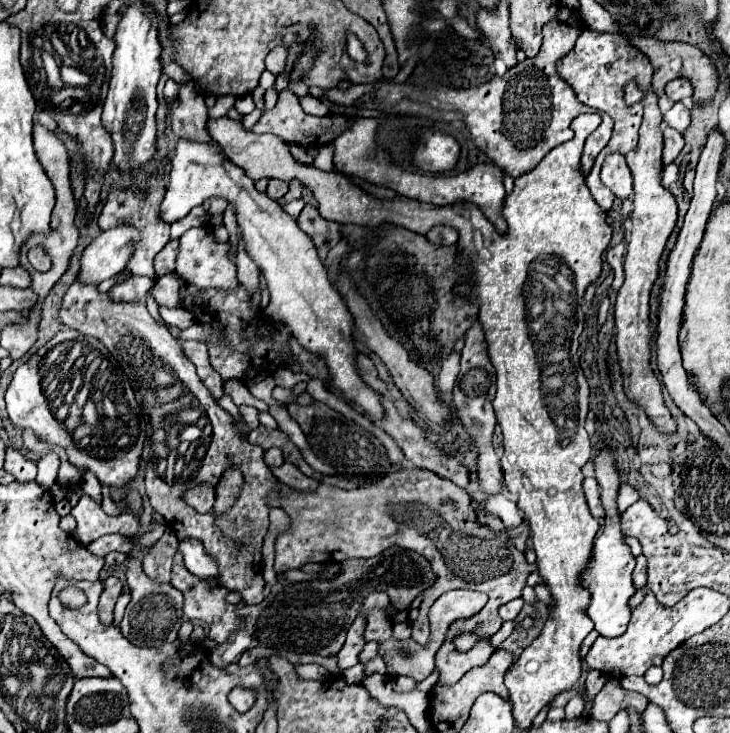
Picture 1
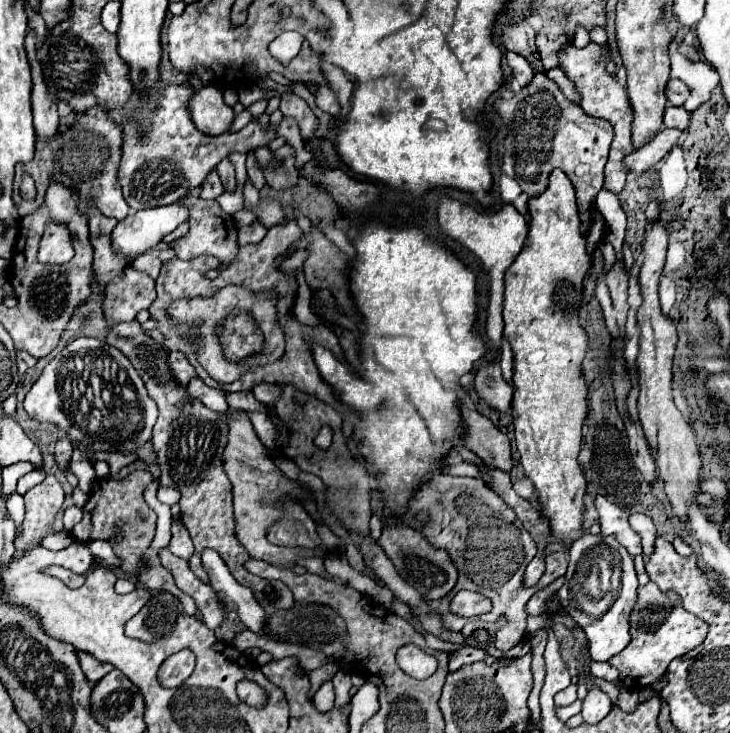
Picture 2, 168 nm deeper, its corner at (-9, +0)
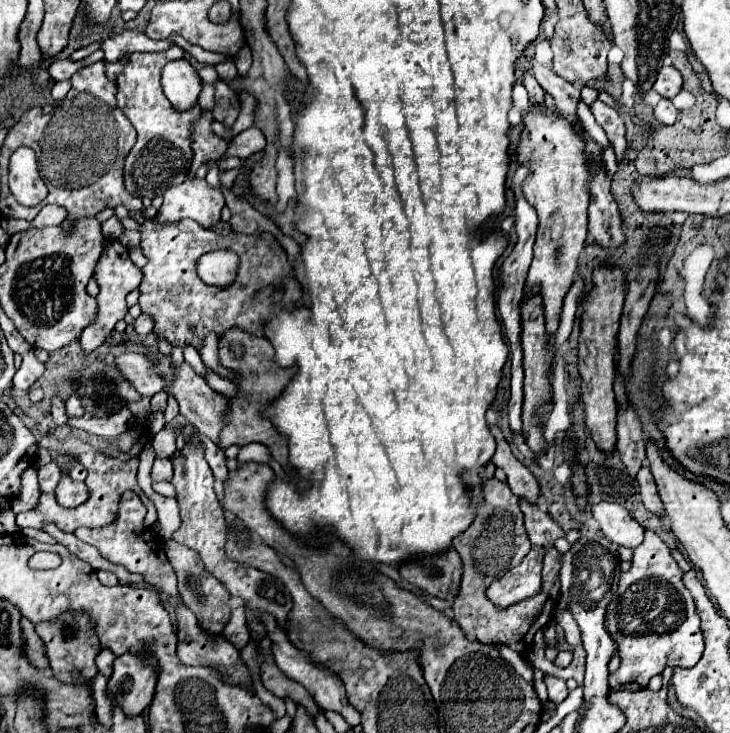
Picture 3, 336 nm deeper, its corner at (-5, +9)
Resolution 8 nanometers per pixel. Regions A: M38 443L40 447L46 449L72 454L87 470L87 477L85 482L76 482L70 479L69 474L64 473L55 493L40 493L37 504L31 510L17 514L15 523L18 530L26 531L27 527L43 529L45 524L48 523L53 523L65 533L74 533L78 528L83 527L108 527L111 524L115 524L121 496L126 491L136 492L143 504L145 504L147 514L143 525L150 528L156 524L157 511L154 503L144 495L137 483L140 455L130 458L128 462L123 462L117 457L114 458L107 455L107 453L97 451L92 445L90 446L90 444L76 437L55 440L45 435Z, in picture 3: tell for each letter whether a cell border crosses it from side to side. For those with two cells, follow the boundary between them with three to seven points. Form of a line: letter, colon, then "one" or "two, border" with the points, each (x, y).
A: two, border (85, 482), (86, 499), (73, 508), (65, 508), (58, 503), (54, 497), (55, 493)

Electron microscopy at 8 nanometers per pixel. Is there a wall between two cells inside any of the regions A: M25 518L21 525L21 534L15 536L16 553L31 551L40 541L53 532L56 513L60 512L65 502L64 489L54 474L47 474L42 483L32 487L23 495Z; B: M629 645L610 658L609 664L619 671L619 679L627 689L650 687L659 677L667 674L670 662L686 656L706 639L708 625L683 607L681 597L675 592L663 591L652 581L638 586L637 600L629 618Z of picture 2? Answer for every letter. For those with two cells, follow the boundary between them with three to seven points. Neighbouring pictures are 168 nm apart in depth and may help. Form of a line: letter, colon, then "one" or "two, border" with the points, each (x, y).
A: one
B: one

